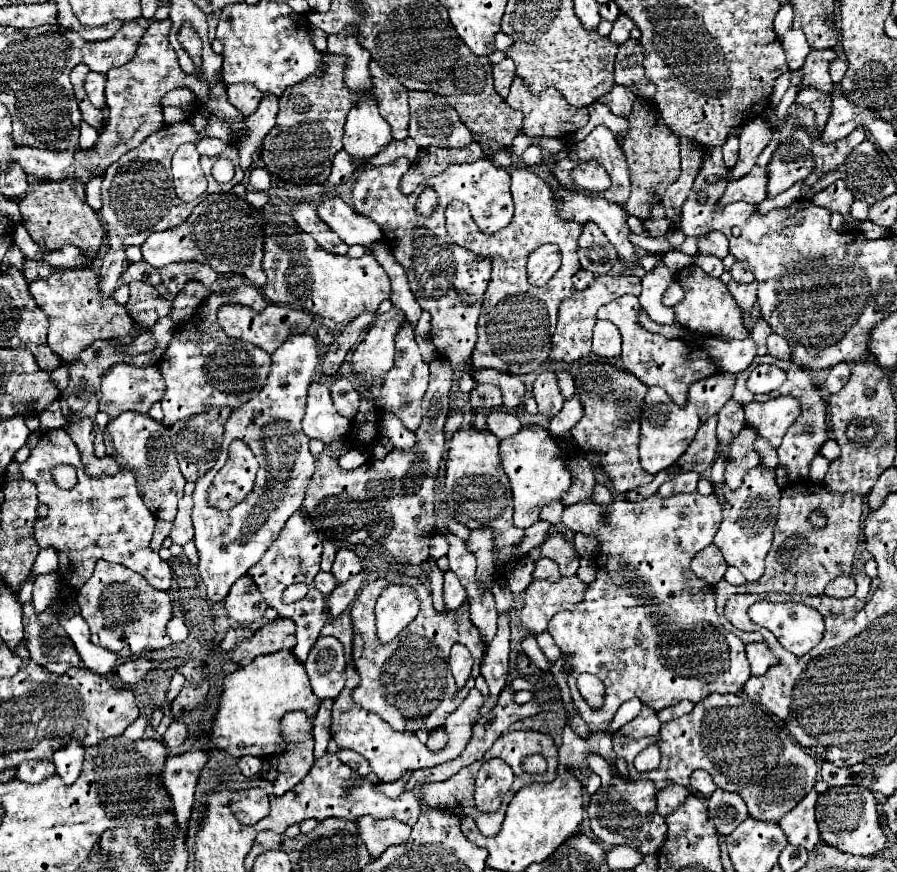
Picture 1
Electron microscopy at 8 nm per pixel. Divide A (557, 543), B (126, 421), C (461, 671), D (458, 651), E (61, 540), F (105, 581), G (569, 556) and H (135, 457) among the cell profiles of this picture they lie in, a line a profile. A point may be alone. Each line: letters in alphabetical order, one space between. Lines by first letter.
A G
B H
C D
E
F

